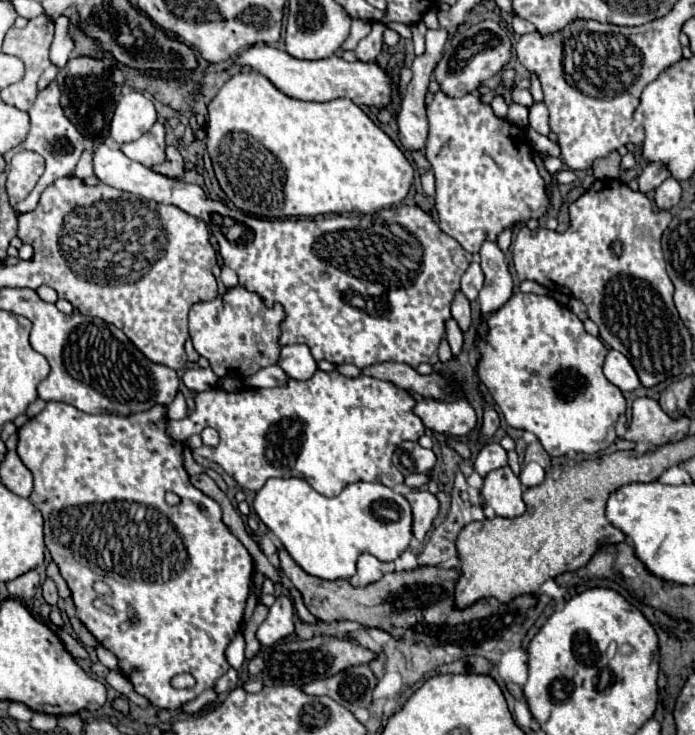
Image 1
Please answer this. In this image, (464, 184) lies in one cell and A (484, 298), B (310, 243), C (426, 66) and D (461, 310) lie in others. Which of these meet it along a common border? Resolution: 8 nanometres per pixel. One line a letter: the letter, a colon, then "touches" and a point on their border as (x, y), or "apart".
A: touches (483, 243)
B: touches (453, 238)
C: touches (428, 128)
D: apart

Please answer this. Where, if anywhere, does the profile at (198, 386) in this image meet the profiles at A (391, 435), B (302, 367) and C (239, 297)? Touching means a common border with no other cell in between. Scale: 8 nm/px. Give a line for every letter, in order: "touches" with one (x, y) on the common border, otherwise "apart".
A: touches (205, 390)
B: apart
C: touches (214, 373)

